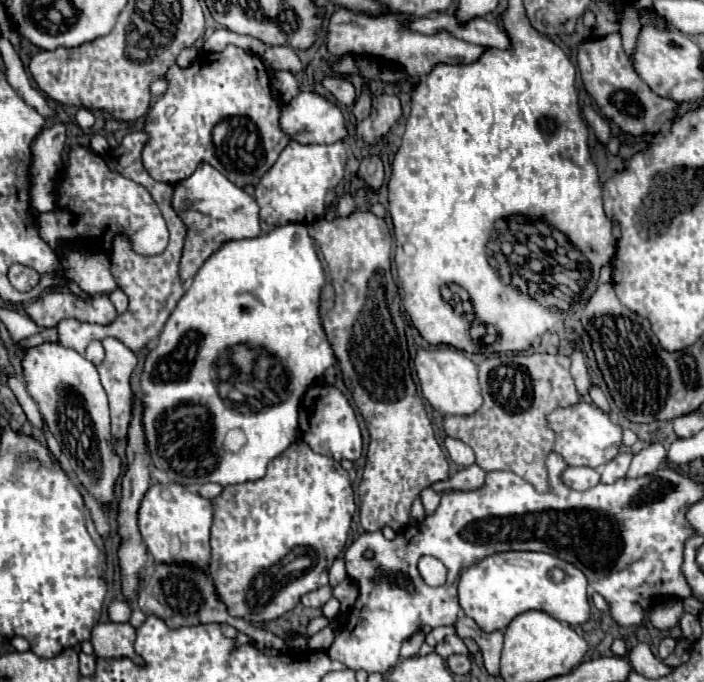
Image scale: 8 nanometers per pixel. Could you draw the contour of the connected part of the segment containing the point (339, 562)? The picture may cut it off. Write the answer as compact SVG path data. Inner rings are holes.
M336 558L336 562L330 568L330 586L340 584L346 578L346 570L344 570L344 560Z

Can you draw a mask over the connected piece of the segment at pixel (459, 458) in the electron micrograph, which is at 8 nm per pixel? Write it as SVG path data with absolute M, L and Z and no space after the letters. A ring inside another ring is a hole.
M446 438L444 444L446 444L446 450L448 450L450 458L456 464L460 464L460 466L472 466L474 464L474 452L464 442L458 442L454 438Z

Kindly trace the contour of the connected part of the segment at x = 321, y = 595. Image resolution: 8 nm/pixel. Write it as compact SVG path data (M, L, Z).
M322 586L322 588L318 588L318 590L314 590L314 592L306 594L306 596L302 596L300 602L304 606L310 606L310 608L322 608L330 598L332 598L332 588L330 586Z

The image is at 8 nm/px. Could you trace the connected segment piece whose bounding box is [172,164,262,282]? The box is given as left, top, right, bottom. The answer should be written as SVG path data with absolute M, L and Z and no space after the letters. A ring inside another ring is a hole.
M210 164L198 166L198 170L178 182L174 186L174 210L178 210L180 218L186 222L188 236L184 244L184 254L180 262L180 274L186 282L192 278L200 266L224 244L230 240L242 240L242 238L256 238L262 234L260 228L260 206L256 200L246 194L242 188L234 186L226 176L222 176L218 170L214 170Z

